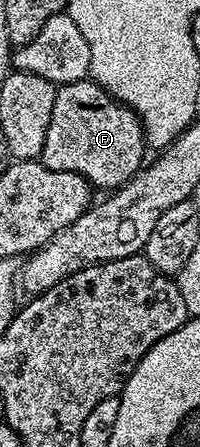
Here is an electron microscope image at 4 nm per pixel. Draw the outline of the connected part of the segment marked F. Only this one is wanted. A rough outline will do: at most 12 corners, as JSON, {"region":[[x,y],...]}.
{"region":[[91,80],[57,89],[46,168],[111,192],[146,162],[136,115]]}

